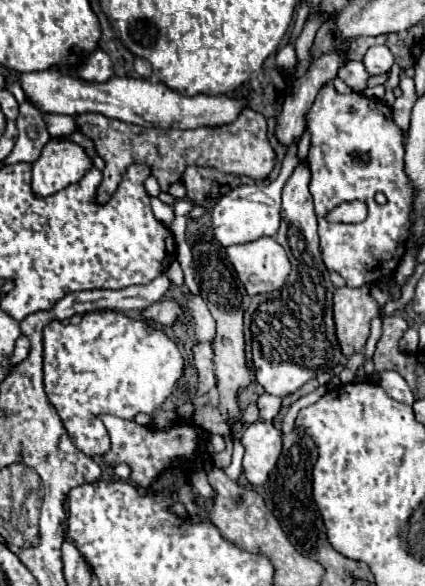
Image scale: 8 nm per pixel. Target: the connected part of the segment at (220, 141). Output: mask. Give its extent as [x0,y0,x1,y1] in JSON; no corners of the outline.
[76,108,276,202]

